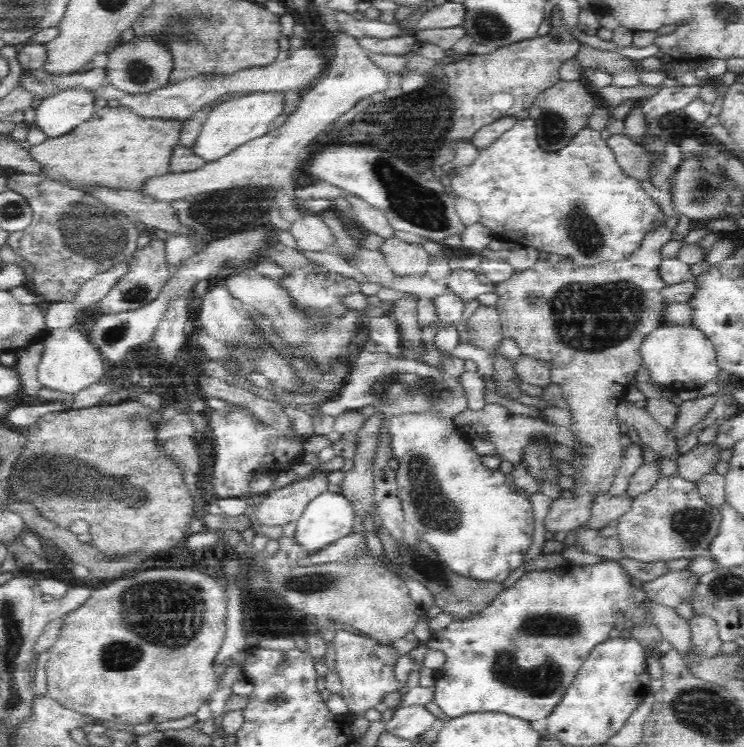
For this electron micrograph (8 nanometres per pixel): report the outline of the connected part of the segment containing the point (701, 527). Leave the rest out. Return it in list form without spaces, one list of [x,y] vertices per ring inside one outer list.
[[[674,475],[658,479],[646,494],[633,499],[632,508],[618,518],[616,529],[627,558],[652,563],[703,556],[718,534],[720,523],[721,513],[702,502],[696,483]]]

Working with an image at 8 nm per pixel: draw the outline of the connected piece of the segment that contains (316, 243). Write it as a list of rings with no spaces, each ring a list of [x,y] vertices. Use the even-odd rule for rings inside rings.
[[[301,212],[296,220],[288,224],[288,228],[296,240],[297,250],[301,252],[334,250],[335,237],[320,219],[319,214]]]

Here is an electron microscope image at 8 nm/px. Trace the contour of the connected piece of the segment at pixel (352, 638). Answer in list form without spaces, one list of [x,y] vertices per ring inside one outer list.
[[[343,629],[336,631],[332,641],[335,665],[341,681],[341,696],[349,712],[355,714],[355,718],[366,718],[366,714],[374,710],[376,704],[380,704],[386,694],[399,691],[401,688],[395,665],[384,664],[382,658],[378,656],[378,646],[380,643],[373,638]]]

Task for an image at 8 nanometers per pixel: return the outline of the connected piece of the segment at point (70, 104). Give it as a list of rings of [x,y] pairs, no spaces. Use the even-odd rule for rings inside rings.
[[[82,86],[54,89],[38,106],[35,122],[48,137],[61,137],[94,116],[96,98]]]

